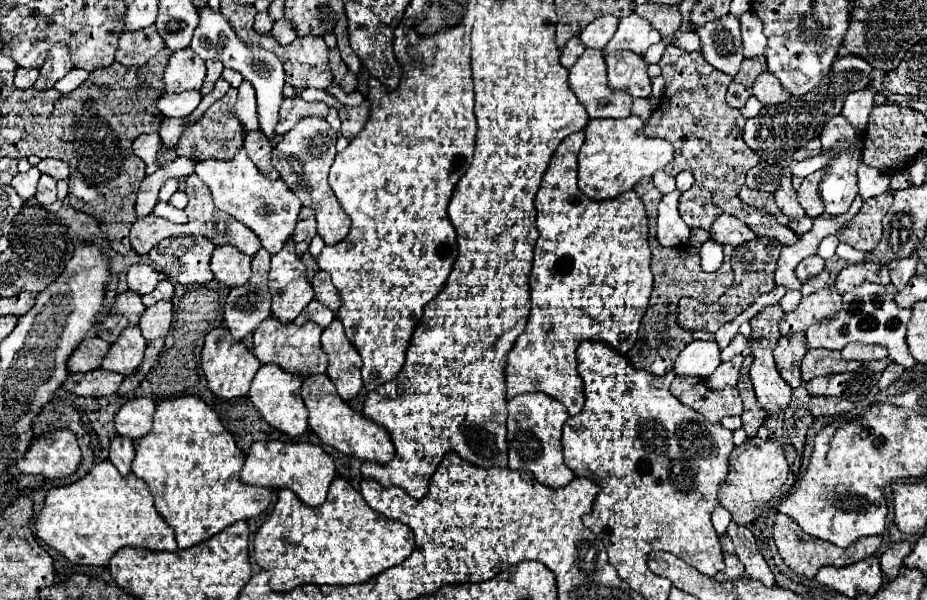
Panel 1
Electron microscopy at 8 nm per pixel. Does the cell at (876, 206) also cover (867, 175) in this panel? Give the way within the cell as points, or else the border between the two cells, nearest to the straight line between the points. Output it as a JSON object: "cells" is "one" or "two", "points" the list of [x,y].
{"cells":"two","points":[[864,200],[871,199],[871,197],[876,197],[877,195],[882,195],[885,191],[890,190]]}

